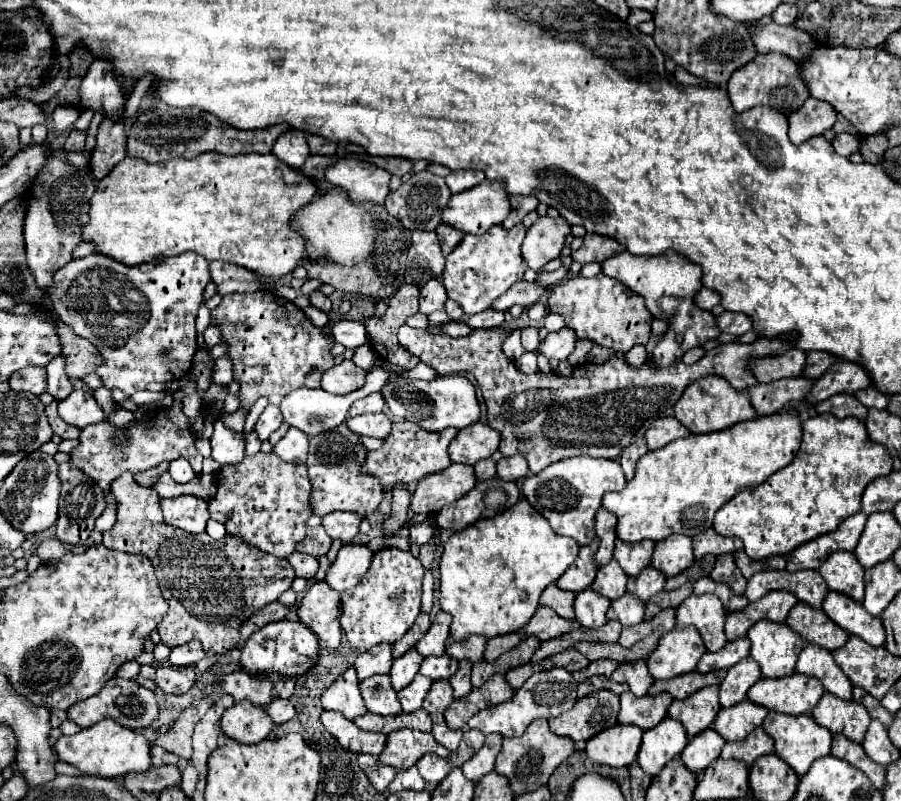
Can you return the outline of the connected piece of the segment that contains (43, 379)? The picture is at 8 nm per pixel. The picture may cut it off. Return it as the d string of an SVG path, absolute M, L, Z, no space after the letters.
M35 367L19 369L19 373L11 375L9 385L13 391L27 391L39 397L41 393L47 391L47 373L45 369L35 369Z

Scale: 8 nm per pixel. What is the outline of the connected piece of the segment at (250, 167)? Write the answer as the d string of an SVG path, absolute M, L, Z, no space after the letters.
M203 153L189 161L169 159L163 165L147 165L135 157L125 157L97 183L97 191L89 201L89 223L83 227L83 243L95 245L95 253L107 255L127 267L193 251L207 261L233 263L261 277L283 277L303 257L303 239L291 231L289 221L299 207L311 201L315 191L317 187L311 179L287 169L273 155Z

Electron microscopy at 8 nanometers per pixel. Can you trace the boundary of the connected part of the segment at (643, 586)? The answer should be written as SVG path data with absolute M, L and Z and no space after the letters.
M643 569L639 577L631 577L627 583L627 593L633 595L635 599L647 603L655 593L663 591L665 577L661 573L655 573L655 569Z

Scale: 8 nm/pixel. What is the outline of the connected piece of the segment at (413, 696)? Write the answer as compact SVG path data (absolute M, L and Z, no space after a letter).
M417 673L415 675L415 681L411 681L411 685L407 685L407 689L401 689L397 693L399 703L401 703L401 707L403 707L405 713L413 713L413 711L421 709L423 699L425 699L431 683L433 681L427 681L427 677L423 677L423 675Z

